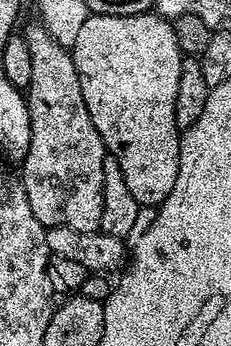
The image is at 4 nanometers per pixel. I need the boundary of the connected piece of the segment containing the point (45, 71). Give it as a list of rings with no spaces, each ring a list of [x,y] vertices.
[[[35,24],[22,33],[30,47],[30,83],[26,90],[30,115],[30,151],[22,163],[26,199],[30,199],[30,211],[34,211],[34,219],[38,219],[38,223],[45,227],[97,231],[102,223],[102,167],[106,156],[102,135],[98,135],[90,119],[90,111],[86,111],[71,52],[65,46],[59,45],[43,24]]]

